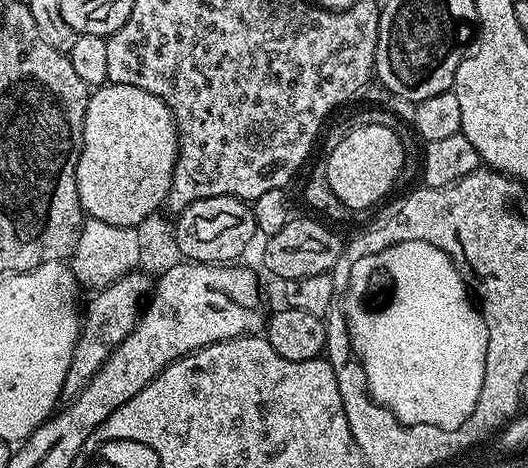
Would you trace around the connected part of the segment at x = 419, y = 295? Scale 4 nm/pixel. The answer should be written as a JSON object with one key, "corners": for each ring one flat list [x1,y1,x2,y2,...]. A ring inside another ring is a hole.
{"corners":[[403,241,377,255,355,261,349,278,348,298,363,298,376,271,385,271,389,278,389,300,374,311,368,311,361,303,353,303,349,308,346,306,343,311,345,323,353,319,353,331,348,338,361,358,367,394,373,402,386,407,399,422,409,427,430,427,433,435,445,435,445,439,455,437,465,423,482,418,477,406,479,389,483,389,489,340,485,318,471,298,470,288,457,264,447,253,427,241]]}

